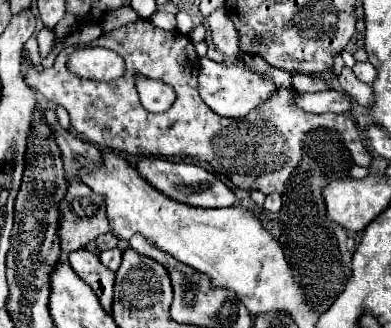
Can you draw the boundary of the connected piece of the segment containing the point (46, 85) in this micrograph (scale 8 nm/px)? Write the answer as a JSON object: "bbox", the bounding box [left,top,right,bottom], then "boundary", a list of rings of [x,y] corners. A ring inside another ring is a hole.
{"bbox":[24,21,372,195],"boundary":[[[134,21],[128,25],[122,25],[106,35],[102,35],[98,41],[94,41],[94,45],[104,45],[112,51],[116,51],[118,55],[122,55],[126,59],[126,73],[124,77],[116,79],[116,81],[98,82],[80,78],[72,73],[66,63],[68,63],[69,48],[64,49],[52,67],[44,69],[44,71],[36,71],[34,65],[26,65],[28,71],[24,75],[24,81],[28,83],[30,89],[42,93],[46,99],[56,101],[58,105],[62,105],[68,113],[70,113],[70,123],[72,127],[90,143],[100,145],[100,147],[110,147],[110,149],[118,149],[122,153],[130,153],[130,155],[146,155],[146,157],[198,157],[206,163],[210,163],[214,167],[216,173],[232,173],[232,183],[244,191],[262,191],[264,195],[268,193],[284,193],[286,181],[290,177],[290,173],[298,167],[298,163],[302,161],[304,155],[304,137],[310,131],[316,129],[332,129],[338,131],[342,135],[342,141],[346,145],[346,149],[352,155],[354,165],[360,167],[370,167],[372,163],[372,155],[364,149],[362,145],[362,137],[360,131],[356,127],[356,121],[352,117],[346,115],[334,115],[334,113],[324,113],[324,115],[312,115],[312,113],[304,113],[300,111],[294,103],[292,103],[292,95],[300,95],[300,91],[292,89],[292,91],[276,91],[276,95],[272,95],[272,99],[268,99],[268,103],[262,103],[260,107],[256,107],[256,111],[252,111],[252,115],[246,115],[244,119],[220,119],[220,115],[212,115],[212,111],[208,111],[208,107],[204,107],[204,103],[200,103],[200,95],[196,91],[196,75],[200,69],[200,59],[198,53],[190,41],[188,35],[180,33],[180,31],[164,31],[154,27],[148,21]],[[136,75],[148,77],[148,79],[158,79],[164,81],[166,85],[174,87],[176,91],[176,101],[172,103],[172,107],[164,113],[150,113],[142,107],[140,99],[138,99],[138,91],[136,91]]]}

